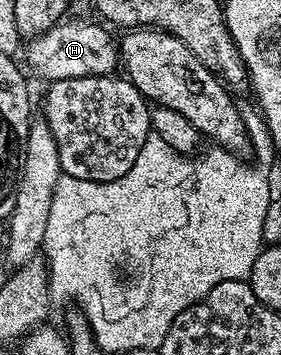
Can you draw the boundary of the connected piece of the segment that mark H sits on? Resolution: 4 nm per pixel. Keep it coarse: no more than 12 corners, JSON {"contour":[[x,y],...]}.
{"contour":[[61,22],[27,41],[45,82],[110,76],[118,44],[103,23]]}

